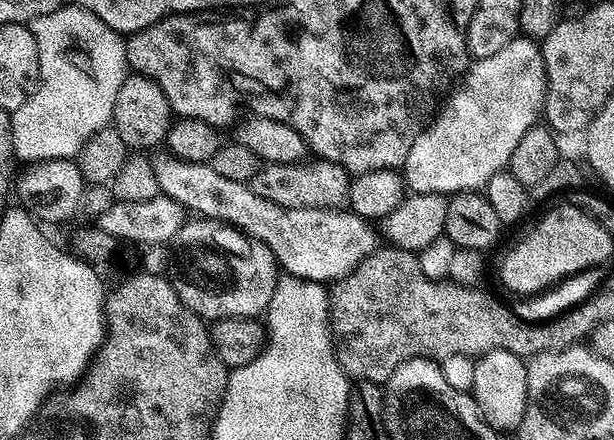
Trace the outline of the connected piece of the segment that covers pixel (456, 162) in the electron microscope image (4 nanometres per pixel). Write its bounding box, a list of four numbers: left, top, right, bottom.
[400,35,546,195]

